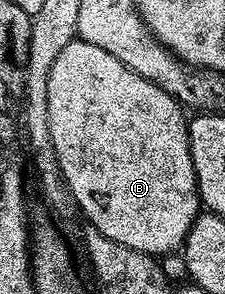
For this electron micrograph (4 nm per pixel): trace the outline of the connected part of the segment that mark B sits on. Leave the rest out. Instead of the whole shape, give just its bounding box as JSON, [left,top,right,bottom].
[49,38,201,258]

